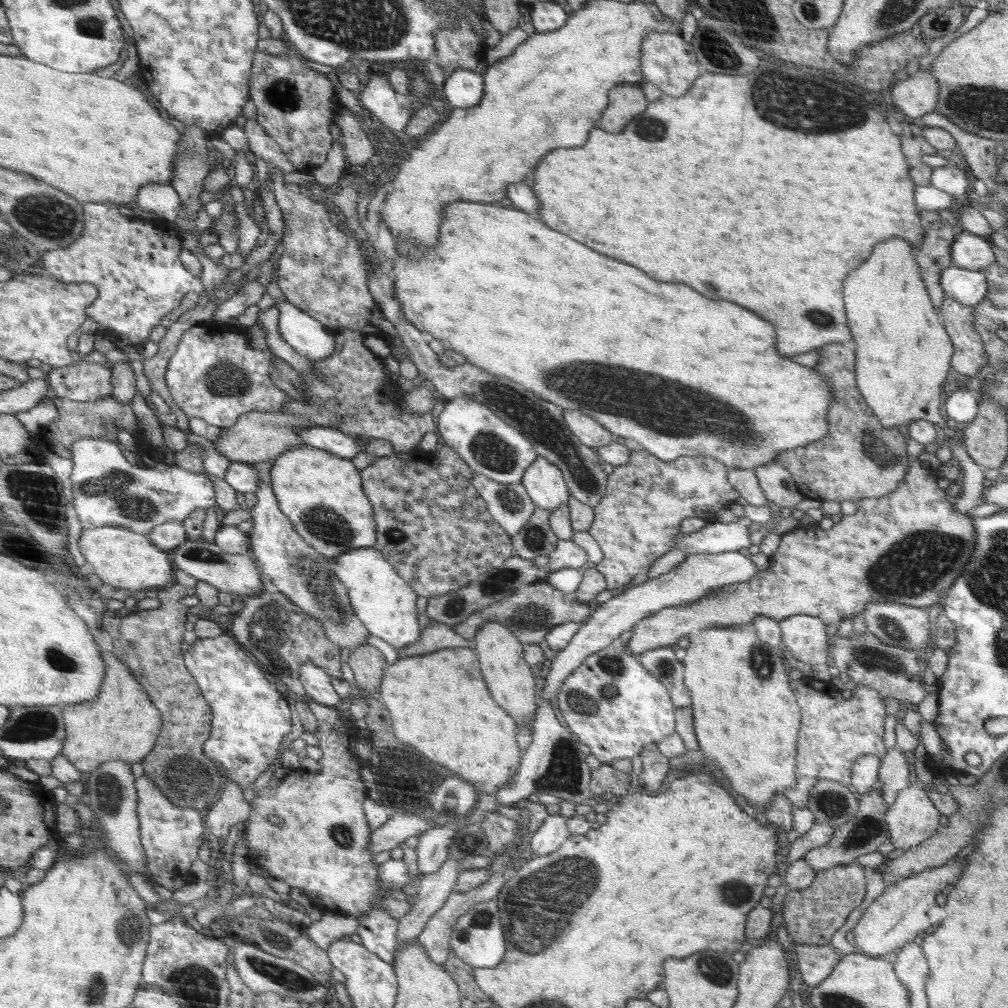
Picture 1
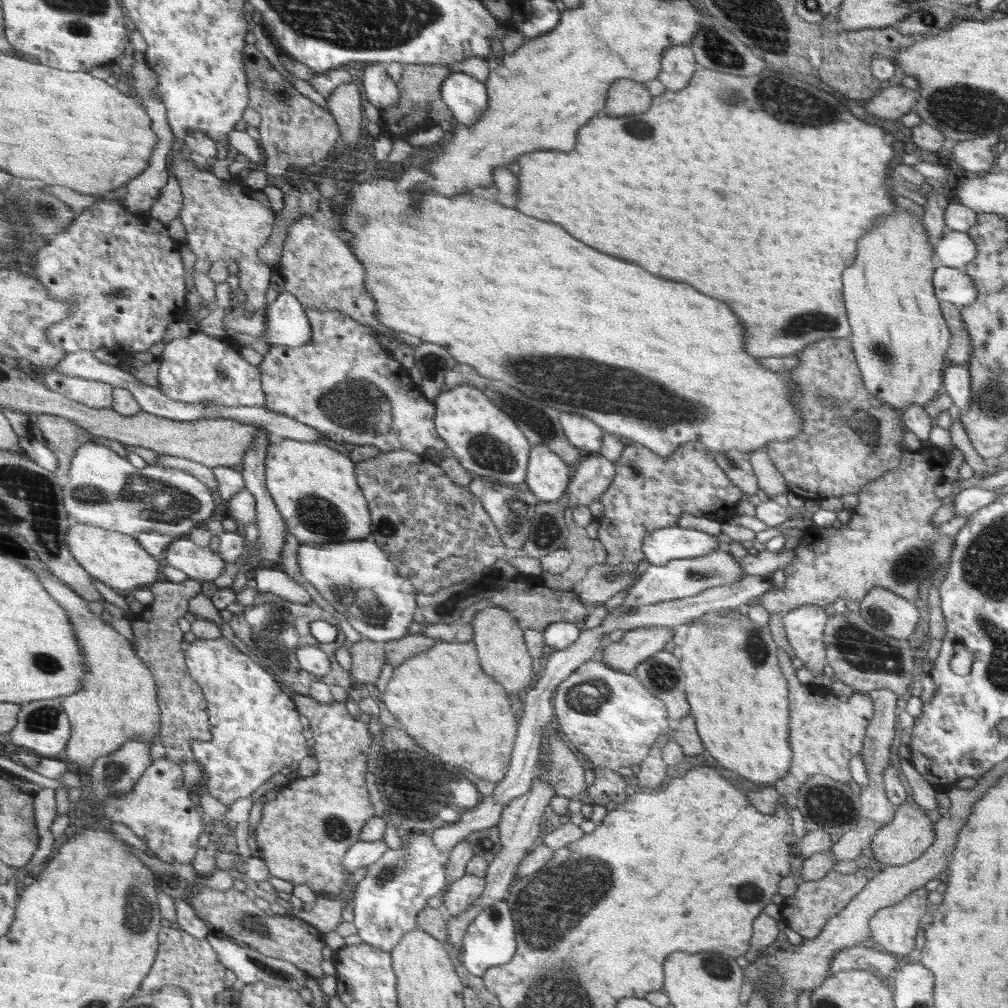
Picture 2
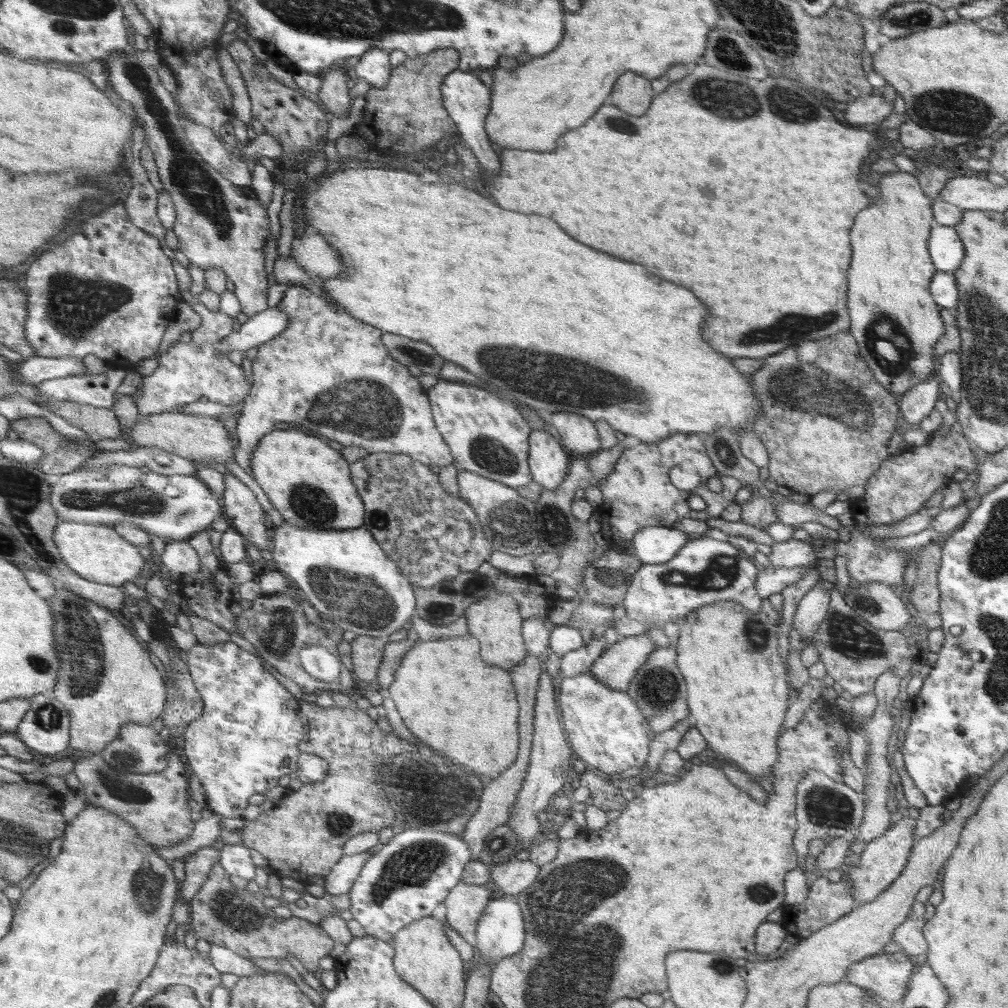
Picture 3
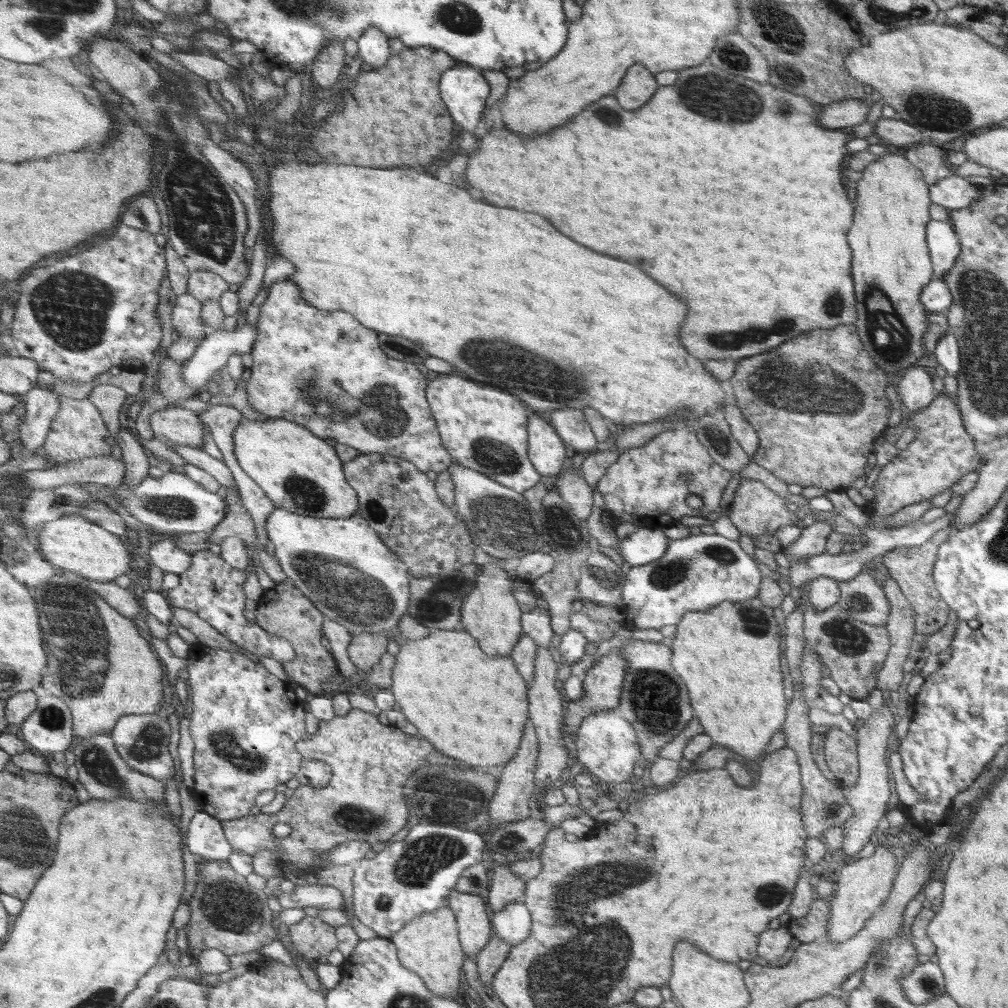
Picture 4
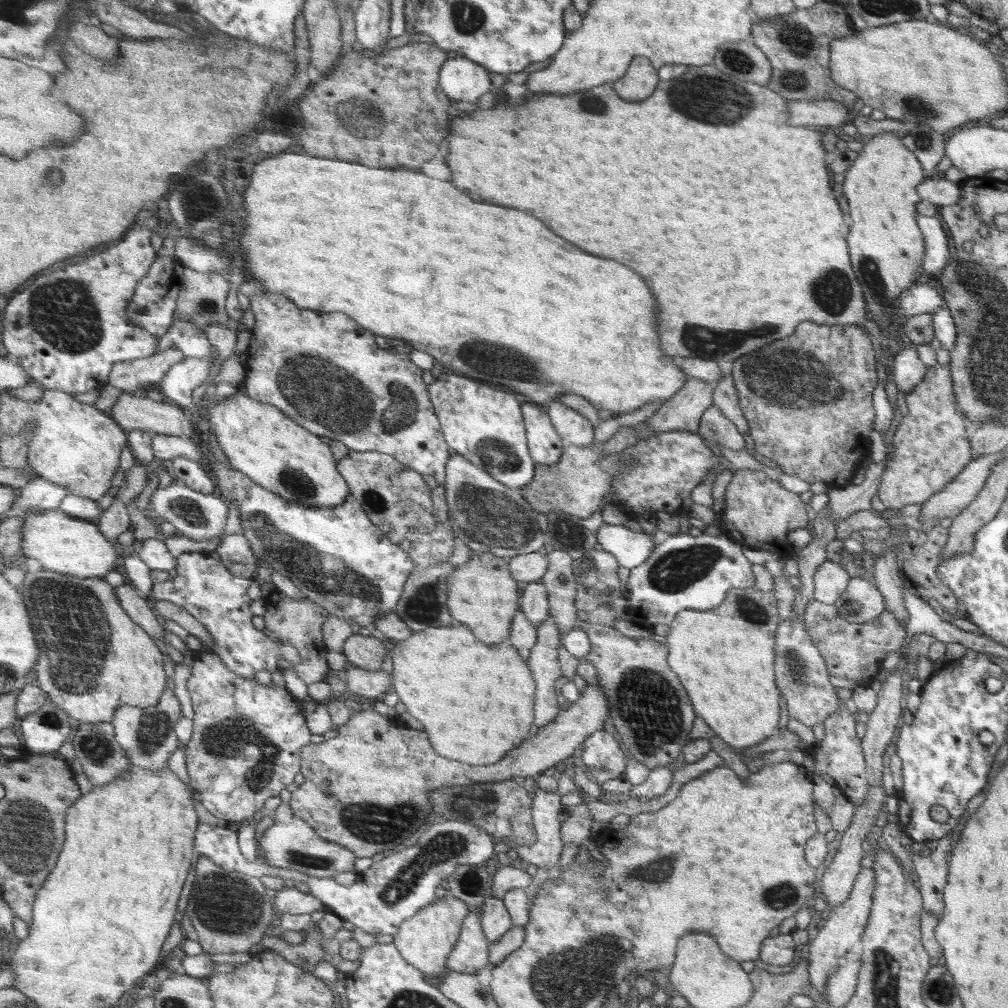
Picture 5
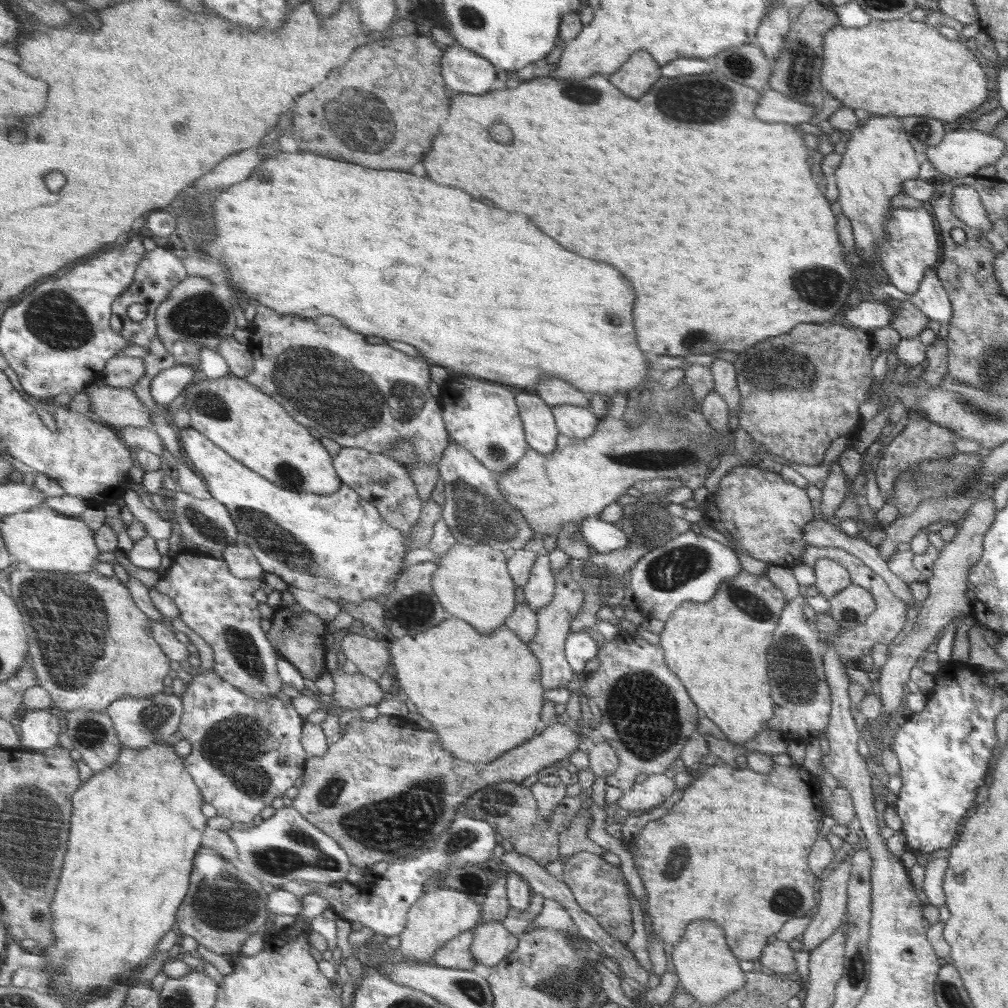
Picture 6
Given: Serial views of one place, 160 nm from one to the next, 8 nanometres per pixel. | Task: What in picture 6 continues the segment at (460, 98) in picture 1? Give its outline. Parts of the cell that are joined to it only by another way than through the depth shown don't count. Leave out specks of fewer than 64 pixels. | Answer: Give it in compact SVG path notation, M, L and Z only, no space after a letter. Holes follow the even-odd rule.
M454 43L442 59L442 76L453 93L481 95L496 80L496 67L477 52Z

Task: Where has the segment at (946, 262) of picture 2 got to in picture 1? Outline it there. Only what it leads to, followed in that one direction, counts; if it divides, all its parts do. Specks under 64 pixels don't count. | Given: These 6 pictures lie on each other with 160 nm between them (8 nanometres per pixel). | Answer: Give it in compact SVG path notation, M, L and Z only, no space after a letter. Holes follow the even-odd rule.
M962 231L951 246L951 264L965 269L978 269L996 263L991 242L982 236Z

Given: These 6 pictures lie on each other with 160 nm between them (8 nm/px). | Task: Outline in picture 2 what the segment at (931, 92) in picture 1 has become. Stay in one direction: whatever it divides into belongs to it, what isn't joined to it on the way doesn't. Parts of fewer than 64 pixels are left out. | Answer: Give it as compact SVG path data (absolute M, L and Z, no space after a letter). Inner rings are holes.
M902 85L885 86L874 96L866 99L864 110L876 119L894 120L912 111L918 97L916 89L906 89Z

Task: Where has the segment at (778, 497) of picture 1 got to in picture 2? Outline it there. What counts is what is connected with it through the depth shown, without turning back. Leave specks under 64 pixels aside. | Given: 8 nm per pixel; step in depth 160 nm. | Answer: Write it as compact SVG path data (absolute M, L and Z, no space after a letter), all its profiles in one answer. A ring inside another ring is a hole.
M764 448L749 452L747 455L749 463L756 475L758 486L761 488L760 493L764 498L788 493L789 488L785 478L773 465Z

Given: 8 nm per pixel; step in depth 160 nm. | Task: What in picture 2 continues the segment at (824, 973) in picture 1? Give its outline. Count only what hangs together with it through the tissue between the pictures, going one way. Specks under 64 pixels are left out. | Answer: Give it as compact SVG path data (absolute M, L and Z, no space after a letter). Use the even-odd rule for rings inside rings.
M864 945L850 946L843 948L831 960L831 974L838 974L844 970L869 969L880 977L888 980L898 967L898 961L893 953L870 948Z

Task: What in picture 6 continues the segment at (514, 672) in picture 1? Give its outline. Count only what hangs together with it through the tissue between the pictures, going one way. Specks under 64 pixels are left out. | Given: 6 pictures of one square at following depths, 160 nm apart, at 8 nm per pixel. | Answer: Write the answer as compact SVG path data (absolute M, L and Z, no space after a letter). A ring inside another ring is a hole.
M457 542L437 563L431 585L438 602L451 616L474 624L474 628L478 628L482 634L490 634L492 630L504 626L506 618L516 606L515 582L512 582L508 571L506 556L500 549L486 543L465 545Z

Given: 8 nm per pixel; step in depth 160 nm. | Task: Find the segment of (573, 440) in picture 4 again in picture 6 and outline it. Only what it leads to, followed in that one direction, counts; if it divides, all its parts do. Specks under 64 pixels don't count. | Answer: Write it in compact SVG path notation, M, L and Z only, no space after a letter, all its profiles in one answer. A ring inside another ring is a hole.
M556 405L552 408L560 435L583 439L598 426L599 419L589 409L578 405Z

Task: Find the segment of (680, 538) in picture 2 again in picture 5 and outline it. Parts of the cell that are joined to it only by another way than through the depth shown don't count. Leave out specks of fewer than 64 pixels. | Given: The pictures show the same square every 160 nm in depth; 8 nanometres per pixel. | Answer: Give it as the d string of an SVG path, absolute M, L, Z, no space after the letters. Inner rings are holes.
M602 525L595 534L602 550L611 553L619 566L633 569L650 558L656 548L654 534L636 533L622 525Z

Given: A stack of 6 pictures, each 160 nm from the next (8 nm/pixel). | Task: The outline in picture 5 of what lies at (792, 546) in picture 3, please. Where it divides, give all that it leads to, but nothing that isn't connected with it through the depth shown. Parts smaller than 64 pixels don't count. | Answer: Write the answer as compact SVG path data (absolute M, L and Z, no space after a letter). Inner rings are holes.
M886 457L881 463L871 462L861 484L846 485L846 488L831 487L827 495L830 503L829 515L834 524L854 512L876 512L879 515L882 513L872 508L870 500L877 494L881 476L888 461L889 457Z

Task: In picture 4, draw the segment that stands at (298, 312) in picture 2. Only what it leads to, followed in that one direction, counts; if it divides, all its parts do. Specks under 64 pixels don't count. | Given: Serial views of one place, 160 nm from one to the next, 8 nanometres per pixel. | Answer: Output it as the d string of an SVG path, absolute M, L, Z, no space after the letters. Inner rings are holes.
M244 323L234 331L214 331L202 340L196 356L185 366L185 383L202 388L211 376L222 367L233 354L250 353L256 342L257 328Z

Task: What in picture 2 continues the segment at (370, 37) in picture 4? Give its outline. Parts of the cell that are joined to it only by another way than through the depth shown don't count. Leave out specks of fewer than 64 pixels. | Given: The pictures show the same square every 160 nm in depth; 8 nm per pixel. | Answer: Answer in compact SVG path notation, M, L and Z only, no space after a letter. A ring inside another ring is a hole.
M372 63L361 67L357 80L362 89L362 95L379 110L385 111L399 101L397 85L388 76L386 65Z

